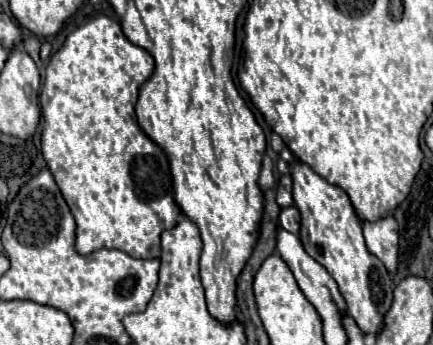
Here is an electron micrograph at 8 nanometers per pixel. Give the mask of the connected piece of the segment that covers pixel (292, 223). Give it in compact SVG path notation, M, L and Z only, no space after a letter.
M288 206L280 212L280 226L292 234L298 234L300 230L300 212L296 206Z

